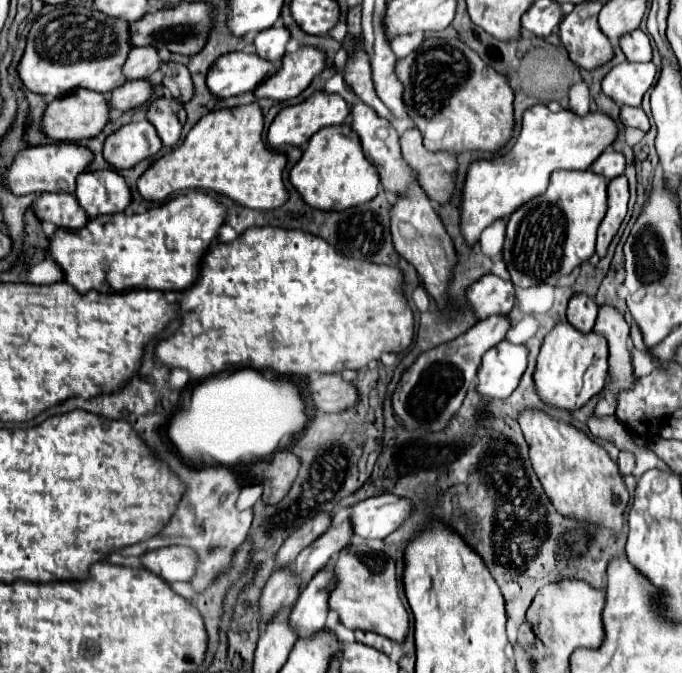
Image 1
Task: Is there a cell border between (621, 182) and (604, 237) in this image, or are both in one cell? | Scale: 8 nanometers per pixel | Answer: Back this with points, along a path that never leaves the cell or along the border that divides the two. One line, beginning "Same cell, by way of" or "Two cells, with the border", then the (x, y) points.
Same cell, by way of (612, 191), (613, 229)

